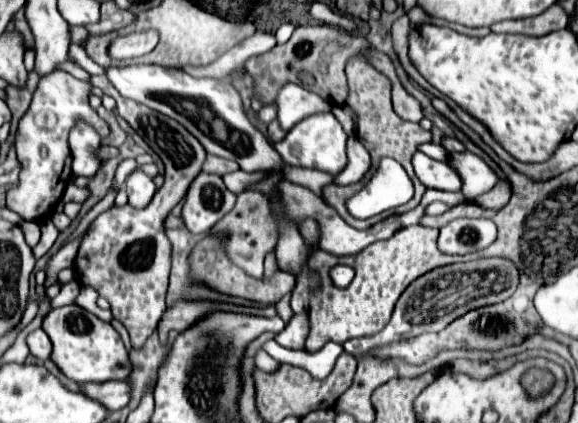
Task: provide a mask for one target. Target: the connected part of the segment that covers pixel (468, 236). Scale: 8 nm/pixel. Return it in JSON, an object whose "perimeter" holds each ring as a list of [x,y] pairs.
{"perimeter":[[[459,218],[445,224],[439,232],[439,250],[445,254],[469,254],[487,248],[497,236],[491,220]]]}

